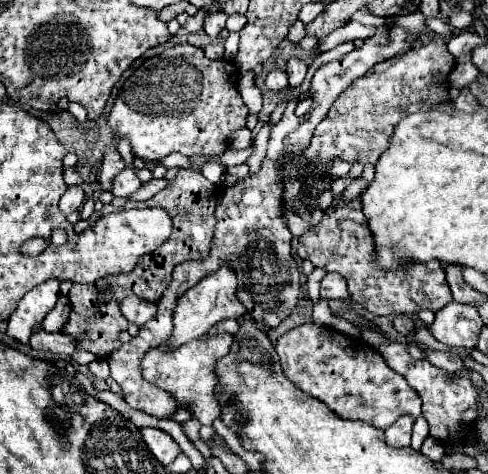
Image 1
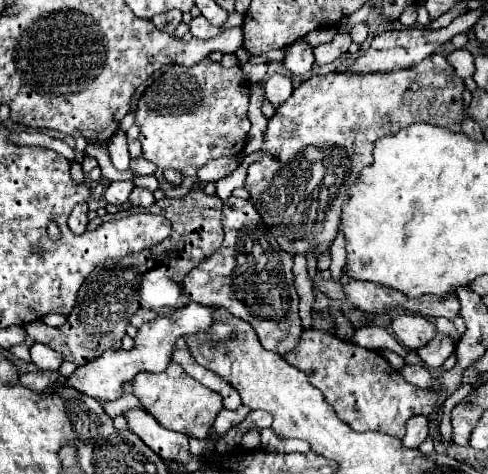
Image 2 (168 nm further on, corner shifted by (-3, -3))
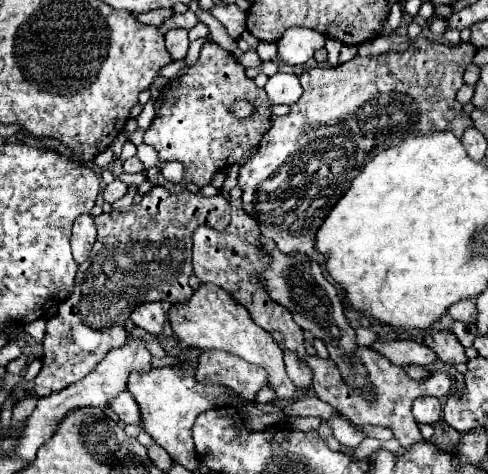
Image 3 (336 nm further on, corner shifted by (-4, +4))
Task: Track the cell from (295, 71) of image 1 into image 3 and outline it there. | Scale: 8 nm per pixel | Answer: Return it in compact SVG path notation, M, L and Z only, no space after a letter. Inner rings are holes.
M294 26L276 42L278 56L290 66L298 66L308 62L316 50L324 48L324 42L326 42L326 36L320 36L320 32Z

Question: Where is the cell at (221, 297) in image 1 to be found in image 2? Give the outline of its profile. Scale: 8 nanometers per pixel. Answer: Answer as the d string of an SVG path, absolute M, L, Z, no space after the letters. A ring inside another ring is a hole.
M189 303L181 309L177 309L173 315L169 315L169 319L157 317L151 323L143 323L143 327L139 327L139 333L135 337L135 347L131 351L123 351L123 349L107 351L107 355L101 355L99 359L77 367L77 371L67 379L67 385L71 385L77 391L83 391L85 395L95 397L95 399L107 399L107 401L119 399L123 395L121 393L123 381L131 381L139 371L161 373L171 363L171 355L173 355L173 349L175 349L175 343L179 337L189 335L189 333L207 331L213 325L213 311L215 311L213 307Z

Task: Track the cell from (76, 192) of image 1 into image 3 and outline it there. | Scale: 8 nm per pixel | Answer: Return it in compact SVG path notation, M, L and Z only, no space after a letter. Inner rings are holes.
M84 214L76 220L74 228L72 228L72 254L76 264L82 264L88 256L90 256L90 248L96 240L96 228L94 228L94 220L90 214Z

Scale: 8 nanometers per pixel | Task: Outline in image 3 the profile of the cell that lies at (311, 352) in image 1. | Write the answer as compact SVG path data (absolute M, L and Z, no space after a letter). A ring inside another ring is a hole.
M364 346L364 348L358 348L358 356L364 360L364 366L368 368L370 382L372 382L372 386L374 386L374 390L376 390L376 400L374 400L372 404L366 402L364 396L360 396L360 392L352 392L352 388L348 388L348 386L344 384L338 368L332 366L330 360L322 360L322 358L318 358L318 356L306 356L304 360L306 360L306 364L312 368L312 372L314 372L314 382L312 382L314 394L316 394L322 402L334 406L334 408L336 408L342 416L346 416L352 424L358 424L358 426L362 426L362 424L376 424L376 426L392 428L392 430L394 430L394 438L400 440L400 444L402 444L406 450L410 450L410 446L416 444L416 442L424 442L422 434L418 434L418 424L416 424L416 420L414 420L414 416L412 416L412 402L414 402L416 398L428 396L428 394L430 394L430 396L436 396L436 398L446 396L446 394L450 392L450 388L452 388L450 376L444 374L444 372L434 372L428 380L416 382L416 380L412 380L412 378L406 374L404 368L390 364L384 356L380 356L378 352L374 352L374 350L366 348L366 346Z

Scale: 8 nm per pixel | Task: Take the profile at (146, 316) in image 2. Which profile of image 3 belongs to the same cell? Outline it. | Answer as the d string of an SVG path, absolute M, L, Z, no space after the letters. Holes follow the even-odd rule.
M146 302L146 304L140 304L132 312L130 320L138 328L142 328L142 330L146 330L150 334L162 334L164 324L166 324L166 306L162 302Z

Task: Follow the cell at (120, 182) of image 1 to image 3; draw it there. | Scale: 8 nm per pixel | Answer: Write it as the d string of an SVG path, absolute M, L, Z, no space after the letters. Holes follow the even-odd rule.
M116 178L112 184L104 186L102 196L104 196L104 200L106 200L108 204L114 204L114 202L116 202L116 200L120 200L126 192L128 192L128 186Z

